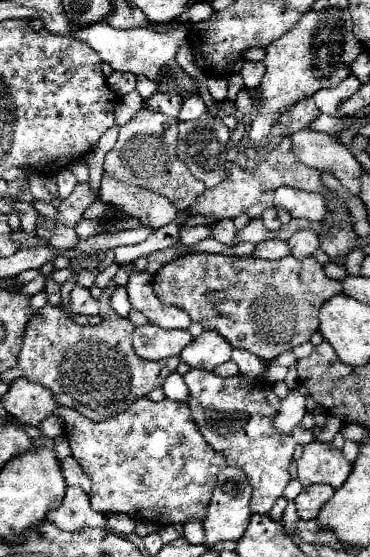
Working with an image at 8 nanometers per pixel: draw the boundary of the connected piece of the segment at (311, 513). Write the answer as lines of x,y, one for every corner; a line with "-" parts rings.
308,485
300,491
300,495
294,499
300,519
316,519
320,507
332,497
334,487
332,485

